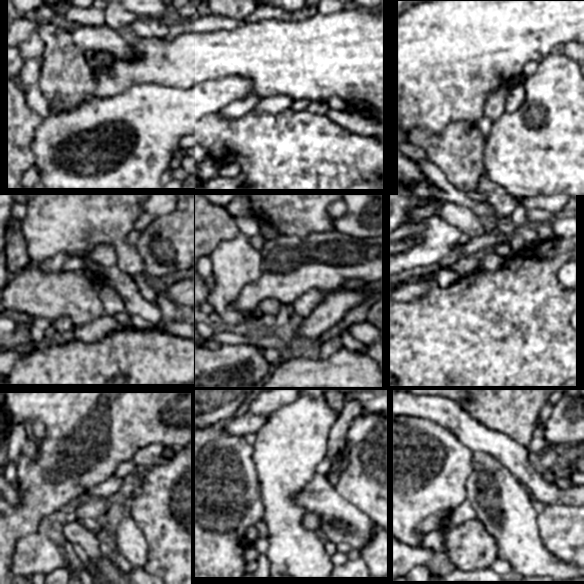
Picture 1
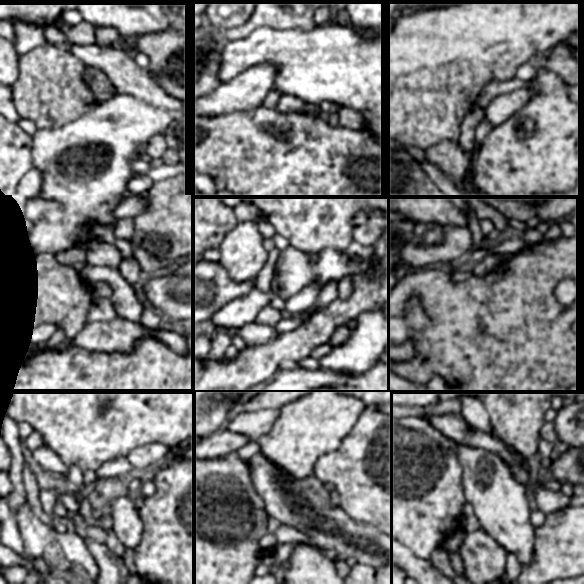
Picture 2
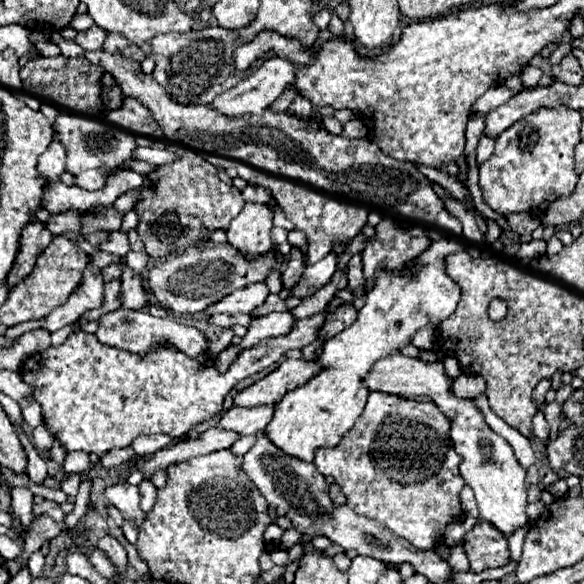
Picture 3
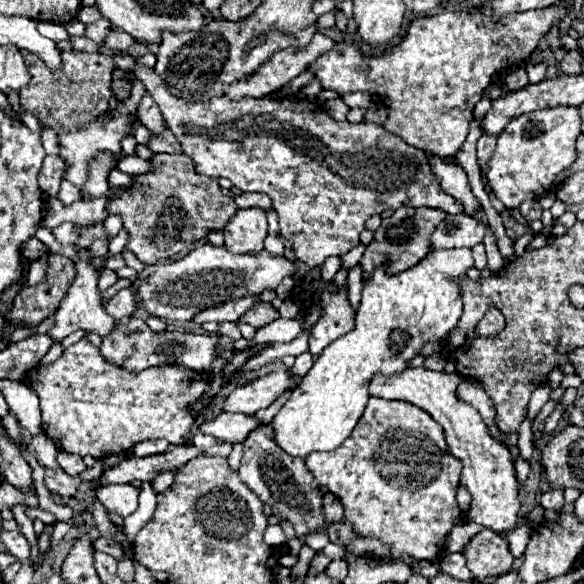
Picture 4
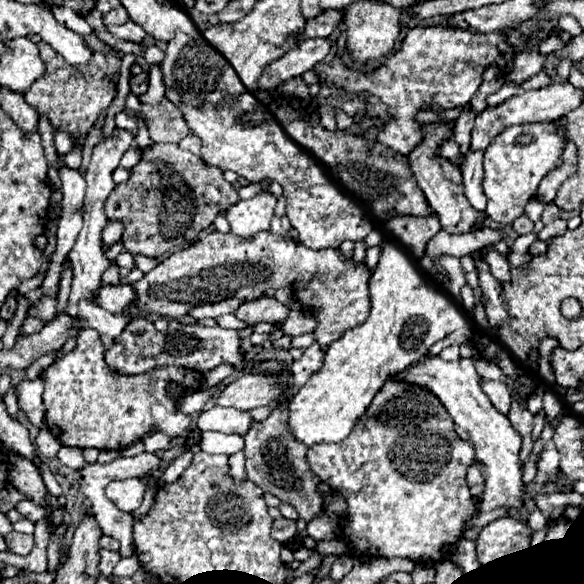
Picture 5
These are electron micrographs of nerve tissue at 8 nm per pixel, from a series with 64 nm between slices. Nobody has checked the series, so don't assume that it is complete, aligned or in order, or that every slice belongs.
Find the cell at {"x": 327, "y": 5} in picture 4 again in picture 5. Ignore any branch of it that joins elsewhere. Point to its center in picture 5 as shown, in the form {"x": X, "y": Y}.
{"x": 311, "y": 6}

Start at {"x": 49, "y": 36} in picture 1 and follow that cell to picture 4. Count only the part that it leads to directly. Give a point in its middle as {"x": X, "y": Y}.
{"x": 64, "y": 99}

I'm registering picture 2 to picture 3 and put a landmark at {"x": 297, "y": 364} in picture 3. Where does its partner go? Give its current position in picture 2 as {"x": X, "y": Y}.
{"x": 291, "y": 375}

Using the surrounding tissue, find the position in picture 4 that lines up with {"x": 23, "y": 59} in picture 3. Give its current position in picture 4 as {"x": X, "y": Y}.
{"x": 27, "y": 48}

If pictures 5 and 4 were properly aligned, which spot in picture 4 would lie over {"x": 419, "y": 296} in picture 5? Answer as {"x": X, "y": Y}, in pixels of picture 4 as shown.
{"x": 406, "y": 309}

